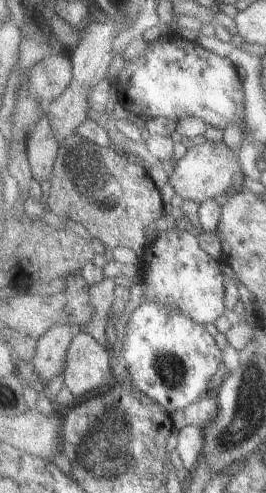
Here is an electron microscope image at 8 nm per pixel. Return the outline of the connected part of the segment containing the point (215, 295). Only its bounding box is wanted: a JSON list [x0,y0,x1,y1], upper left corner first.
[142,228,229,325]

